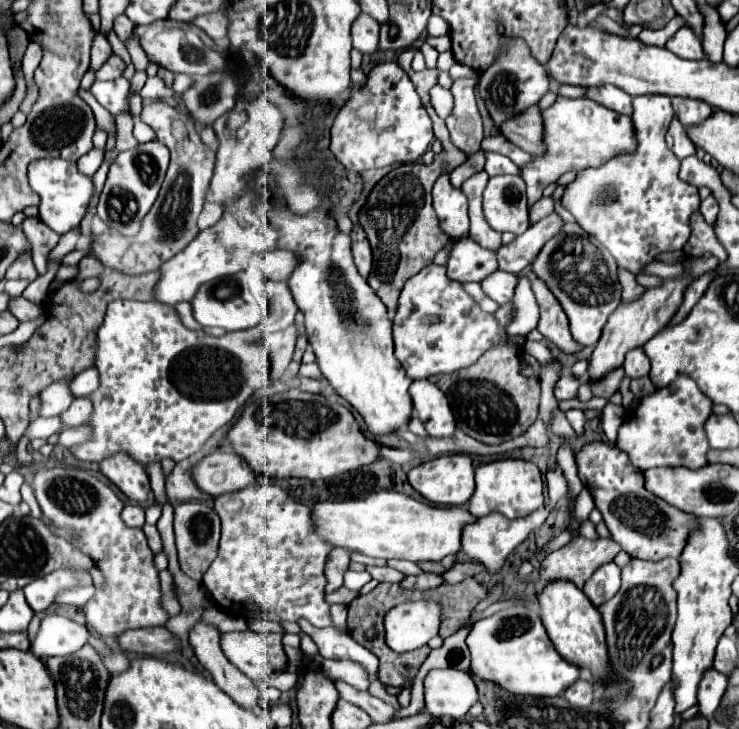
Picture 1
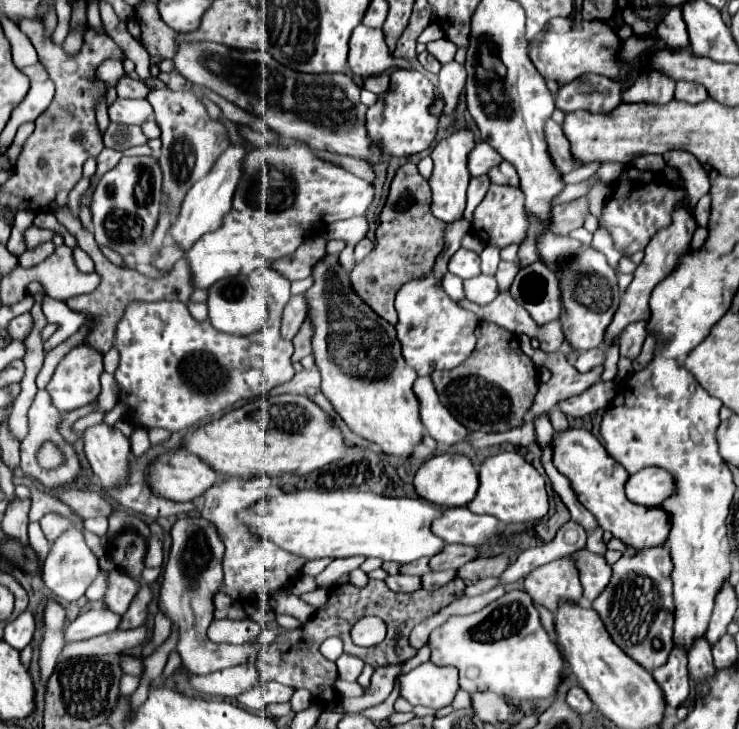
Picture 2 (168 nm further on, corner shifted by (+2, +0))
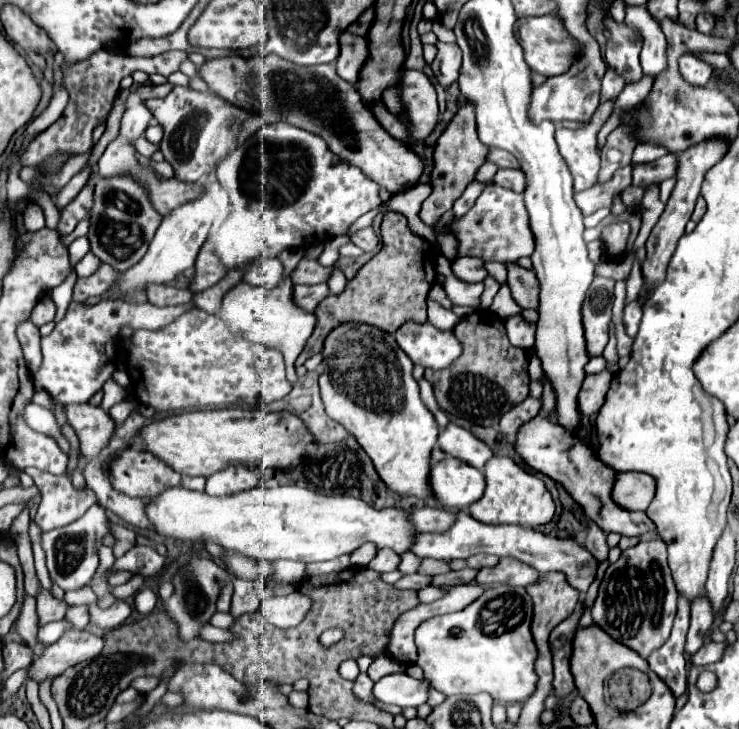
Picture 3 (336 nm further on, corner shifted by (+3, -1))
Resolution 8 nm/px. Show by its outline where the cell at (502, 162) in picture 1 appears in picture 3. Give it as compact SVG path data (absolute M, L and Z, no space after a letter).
M499 170L493 178L495 184L509 188L513 192L523 192L523 188L527 186L527 178L523 176L521 170Z

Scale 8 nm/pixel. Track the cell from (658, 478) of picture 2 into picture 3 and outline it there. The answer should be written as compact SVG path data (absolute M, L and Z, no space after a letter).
M617 472L611 496L623 510L645 510L655 496L655 480L643 472Z

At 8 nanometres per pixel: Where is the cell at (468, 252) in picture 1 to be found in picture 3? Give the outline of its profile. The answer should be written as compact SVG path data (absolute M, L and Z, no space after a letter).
M471 256L455 258L451 268L453 268L453 274L465 282L481 282L487 276L485 262L479 258L471 258Z

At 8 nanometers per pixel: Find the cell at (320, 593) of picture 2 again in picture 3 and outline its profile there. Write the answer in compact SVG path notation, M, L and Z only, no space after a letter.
M299 592L279 596L279 598L263 598L259 612L279 628L297 626L299 620L305 618L305 614L311 608L311 600Z

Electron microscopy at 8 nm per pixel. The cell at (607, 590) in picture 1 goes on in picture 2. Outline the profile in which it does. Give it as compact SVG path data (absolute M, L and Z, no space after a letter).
M588 549L574 553L574 559L576 559L576 567L580 571L584 599L594 601L604 591L604 587L608 587L608 583L612 579L612 567L606 563L606 559L602 555L590 553Z

